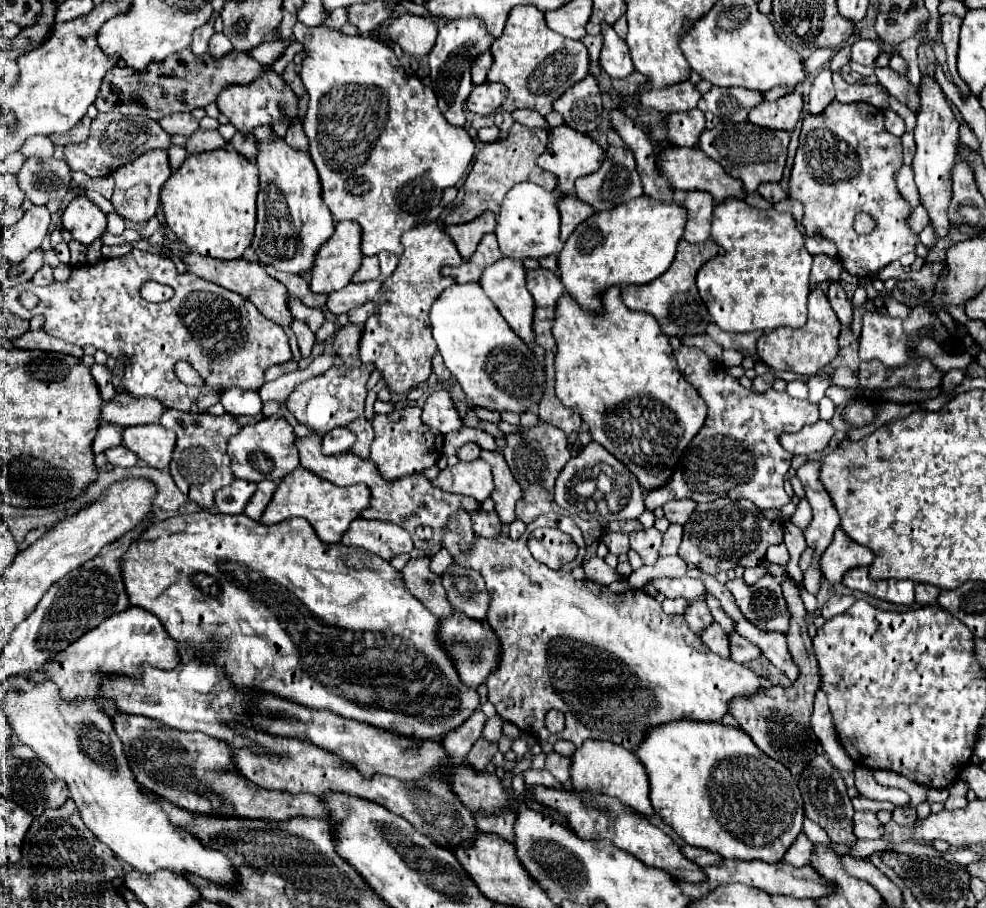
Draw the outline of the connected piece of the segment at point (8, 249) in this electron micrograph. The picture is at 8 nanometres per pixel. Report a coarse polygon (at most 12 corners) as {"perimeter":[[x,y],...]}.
{"perimeter":[[32,207],[6,229],[4,253],[22,261],[48,233],[50,211]]}

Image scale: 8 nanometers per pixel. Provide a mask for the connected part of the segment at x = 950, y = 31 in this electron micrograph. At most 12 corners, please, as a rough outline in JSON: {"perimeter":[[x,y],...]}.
{"perimeter":[[942,15],[942,43],[948,53],[948,69],[962,95],[966,83],[956,73],[956,51],[962,17]]}

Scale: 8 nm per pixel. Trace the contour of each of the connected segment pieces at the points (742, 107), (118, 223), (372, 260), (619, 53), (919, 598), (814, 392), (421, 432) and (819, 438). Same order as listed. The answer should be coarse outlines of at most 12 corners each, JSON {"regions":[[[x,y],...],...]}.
{"regions":[[[712,87],[698,101],[720,121],[746,121],[760,91]],[[108,213],[106,231],[122,235],[124,219]],[[364,257],[352,279],[378,279],[380,265],[376,257]],[[602,23],[600,65],[612,79],[634,73],[630,49]],[[916,585],[916,603],[932,605],[940,595],[938,587]],[[812,375],[808,381],[810,401],[818,403],[830,381]],[[420,407],[374,415],[370,461],[382,479],[422,473],[444,437]],[[828,421],[802,427],[796,435],[780,435],[792,455],[822,451],[834,427]]]}

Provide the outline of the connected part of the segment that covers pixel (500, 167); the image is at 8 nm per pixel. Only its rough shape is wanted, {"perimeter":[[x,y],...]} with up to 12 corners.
{"perimeter":[[514,123],[478,151],[462,203],[444,225],[484,211],[498,215],[504,195],[530,181],[546,191],[556,177],[536,159],[548,131]]}

